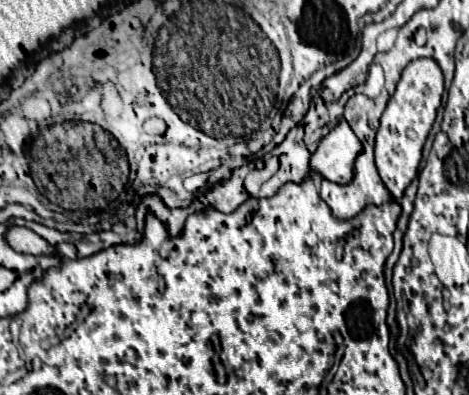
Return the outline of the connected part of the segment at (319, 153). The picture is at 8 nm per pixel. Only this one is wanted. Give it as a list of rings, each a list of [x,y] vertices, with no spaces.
[[[341,121],[327,137],[323,137],[319,149],[311,157],[311,167],[333,183],[349,183],[353,177],[353,161],[361,151],[361,143],[351,127]]]

